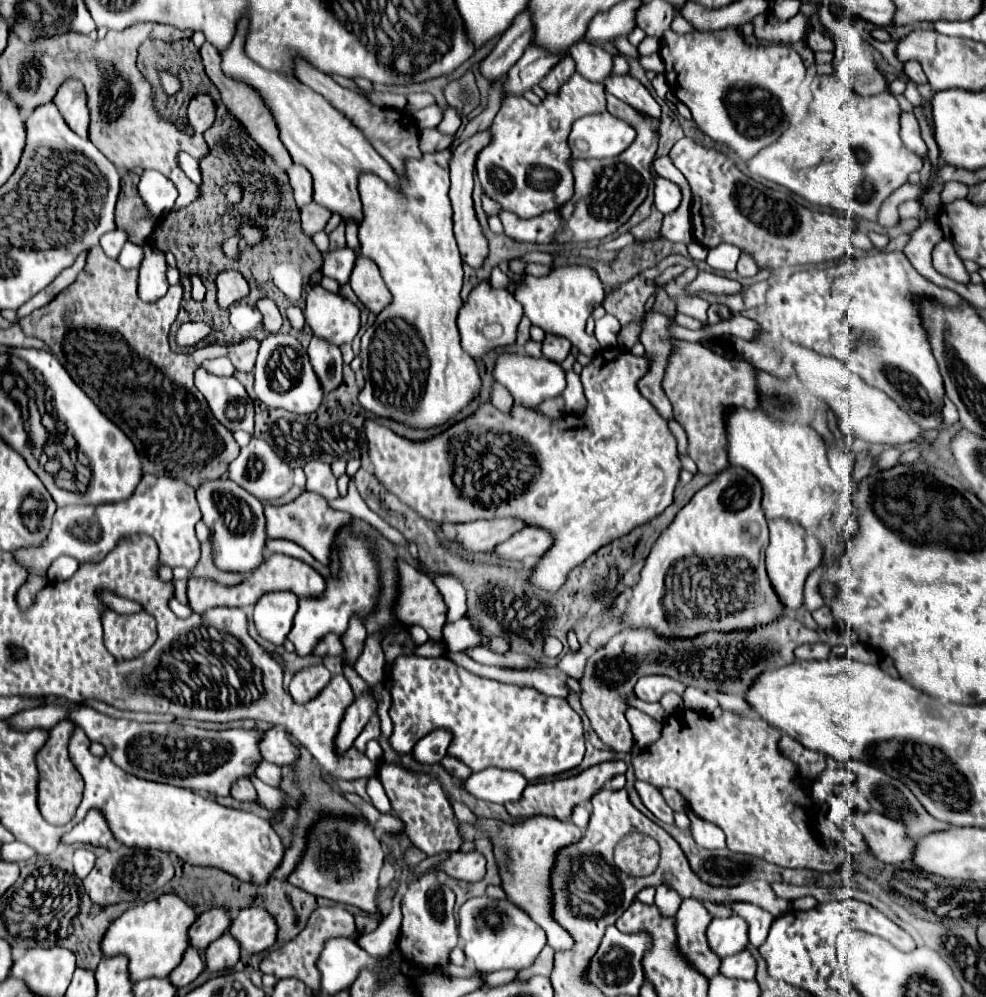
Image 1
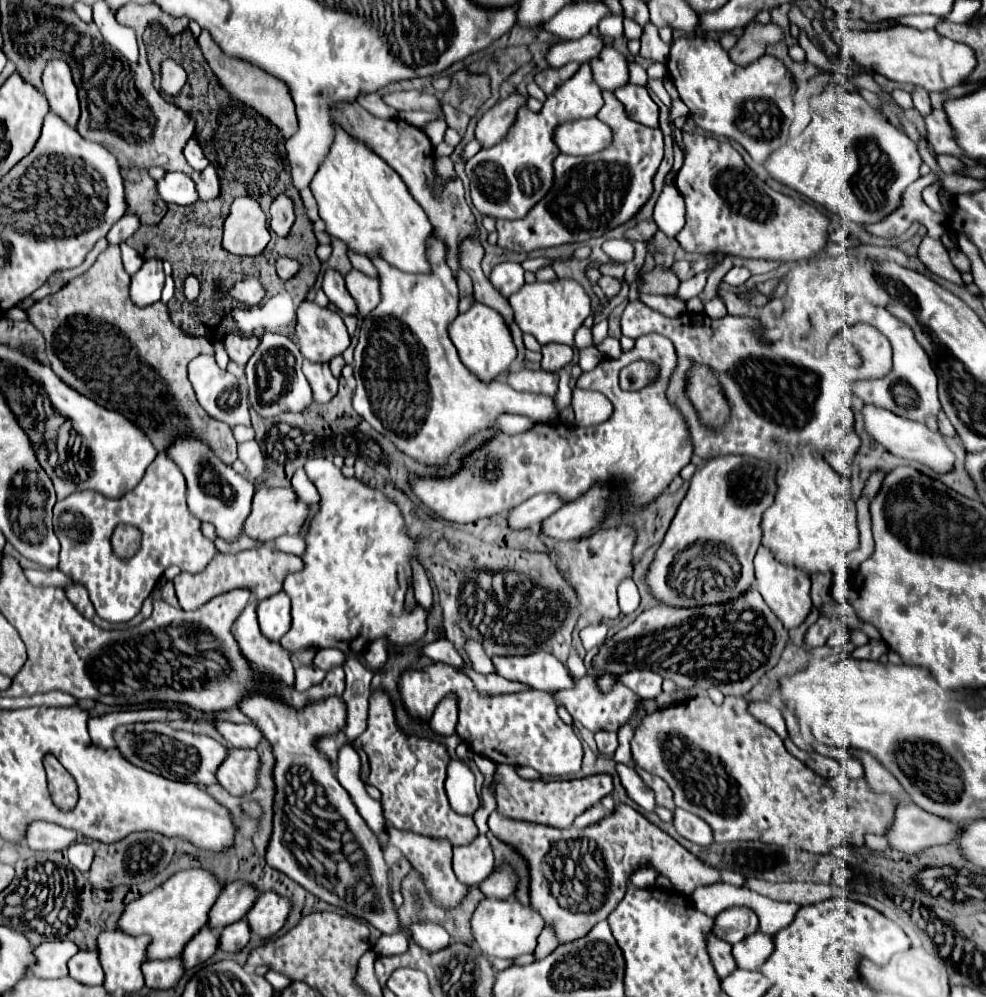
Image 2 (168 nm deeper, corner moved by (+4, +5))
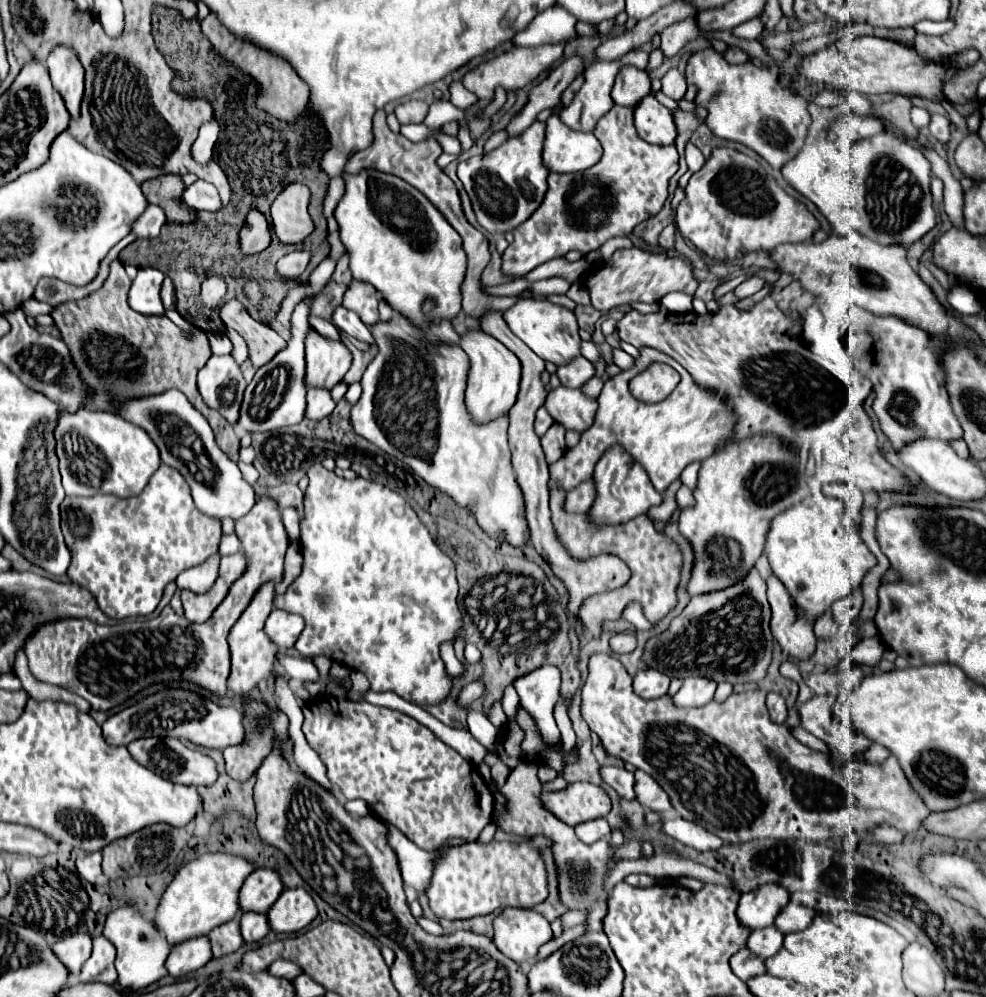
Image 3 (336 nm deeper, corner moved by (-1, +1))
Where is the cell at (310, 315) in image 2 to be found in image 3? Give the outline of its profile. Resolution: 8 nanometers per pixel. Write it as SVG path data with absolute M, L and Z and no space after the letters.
M310 330L306 336L306 376L308 388L320 386L332 390L348 372L352 354L342 342L332 342Z

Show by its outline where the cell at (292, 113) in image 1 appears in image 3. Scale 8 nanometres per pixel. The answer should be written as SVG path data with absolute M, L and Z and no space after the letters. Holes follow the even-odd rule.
M362 170L358 176L344 174L346 180L346 194L336 208L336 220L340 226L342 244L348 248L350 254L350 270L352 278L360 282L370 282L380 296L404 318L408 318L414 326L426 328L428 322L436 324L444 318L454 320L462 310L462 294L460 286L466 274L466 254L462 248L460 234L448 224L448 220L408 182L396 178L392 174L376 172L376 170ZM432 300L434 308L424 314L422 302Z

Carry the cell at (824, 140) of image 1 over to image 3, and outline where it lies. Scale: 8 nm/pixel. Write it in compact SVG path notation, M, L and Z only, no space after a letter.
M836 122L820 136L820 140L804 146L796 158L782 168L782 174L794 190L818 206L822 216L830 222L832 232L838 236L856 230L858 234L884 246L910 246L936 226L936 212L932 208L930 194L930 164L918 150L898 142L896 138L874 136L848 146L844 136L840 136L840 122Z

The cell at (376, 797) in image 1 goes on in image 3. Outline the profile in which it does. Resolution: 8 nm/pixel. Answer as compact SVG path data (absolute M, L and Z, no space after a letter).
M350 800L350 802L344 804L344 808L346 808L352 816L366 816L366 814L370 814L368 804L366 804L364 800Z

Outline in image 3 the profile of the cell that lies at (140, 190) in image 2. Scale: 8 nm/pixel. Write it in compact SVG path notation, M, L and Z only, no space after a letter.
M176 174L158 176L158 178L142 184L142 192L148 198L148 202L164 208L168 222L176 222L176 224L196 220L196 212L182 202L182 190L184 188L186 188L186 184Z

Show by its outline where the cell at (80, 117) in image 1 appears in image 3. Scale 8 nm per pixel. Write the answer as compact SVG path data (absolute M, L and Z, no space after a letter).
M56 46L46 60L54 88L62 94L72 118L80 114L80 102L84 94L84 68L76 58L76 52L68 46Z

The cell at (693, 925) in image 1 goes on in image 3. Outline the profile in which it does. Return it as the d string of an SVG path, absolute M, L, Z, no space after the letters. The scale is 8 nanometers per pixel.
M740 950L738 954L734 954L730 958L730 966L732 966L732 972L740 978L740 980L748 980L752 976L758 976L758 974L764 974L766 972L766 966L764 966L764 958L752 954L750 950Z

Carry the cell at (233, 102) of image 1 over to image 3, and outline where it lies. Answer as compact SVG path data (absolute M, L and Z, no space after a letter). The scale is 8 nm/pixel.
M210 12L204 20L202 20L202 32L206 34L206 38L212 42L212 46L222 54L226 56L234 66L238 66L242 72L248 72L258 84L260 84L260 96L256 100L256 106L266 110L268 114L280 118L280 120L286 120L286 122L292 122L296 118L296 114L306 108L308 104L308 98L310 98L310 90L308 90L308 84L302 82L302 78L296 74L296 70L292 68L292 64L260 46L254 46L252 42L248 40L242 40L238 36L234 36L228 28L224 28L216 14Z

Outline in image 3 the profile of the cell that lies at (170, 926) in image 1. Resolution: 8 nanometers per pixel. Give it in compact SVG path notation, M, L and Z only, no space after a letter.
M214 852L204 854L188 864L184 864L170 886L166 888L162 902L156 910L154 924L160 932L166 934L168 942L172 946L184 942L184 938L196 938L204 936L210 930L218 928L220 924L232 920L240 912L238 904L238 892L246 880L248 874L252 874L256 868L250 860L226 852Z

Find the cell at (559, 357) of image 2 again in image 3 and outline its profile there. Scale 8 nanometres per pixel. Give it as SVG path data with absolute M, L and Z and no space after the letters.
M578 356L570 364L560 366L556 374L566 388L582 388L596 374L596 370L592 362L588 362L584 356Z

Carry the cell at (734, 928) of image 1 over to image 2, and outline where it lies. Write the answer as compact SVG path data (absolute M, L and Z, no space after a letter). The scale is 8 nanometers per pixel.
M729 908L723 910L717 918L715 918L715 926L713 926L713 934L729 944L741 942L743 938L755 934L759 928L759 920L755 916L753 910L749 908Z

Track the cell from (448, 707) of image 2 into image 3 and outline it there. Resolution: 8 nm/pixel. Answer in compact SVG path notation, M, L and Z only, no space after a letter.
M476 680L476 682L468 684L468 686L462 690L462 694L460 694L460 704L466 708L466 706L468 706L472 700L480 698L484 692L486 692L484 682L482 682L482 680Z

